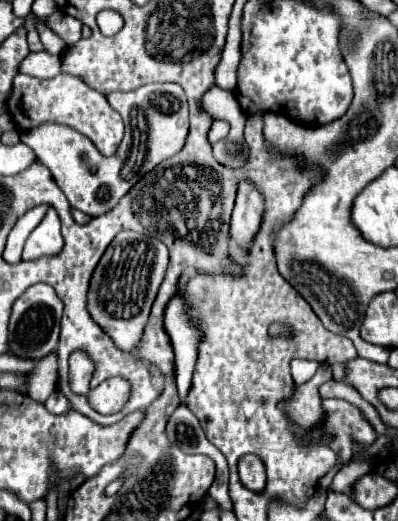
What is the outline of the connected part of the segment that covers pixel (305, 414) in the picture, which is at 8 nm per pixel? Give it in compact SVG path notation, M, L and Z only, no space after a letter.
M320 365L314 379L304 383L302 387L296 387L292 399L288 403L280 403L280 407L284 407L290 413L290 419L296 425L302 425L302 429L310 431L310 429L318 427L326 415L318 387L330 379L332 379L330 365Z

